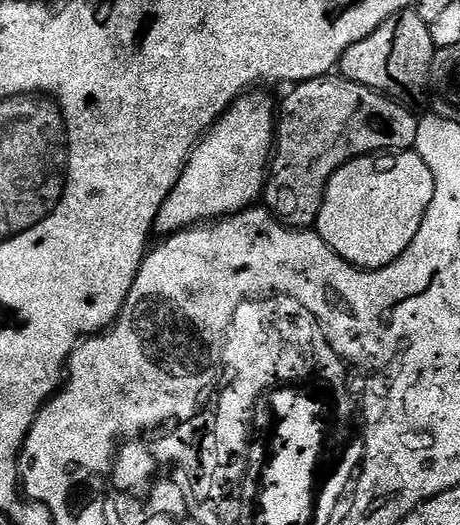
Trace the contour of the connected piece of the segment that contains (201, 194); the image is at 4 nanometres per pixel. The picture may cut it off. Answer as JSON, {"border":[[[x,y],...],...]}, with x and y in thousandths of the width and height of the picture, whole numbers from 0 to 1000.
{"border":[[[561,177],[524,181],[422,282],[391,345],[357,383],[343,423],[350,438],[402,440],[459,413],[530,402],[567,381],[600,280],[600,211],[583,183],[552,179]]]}

